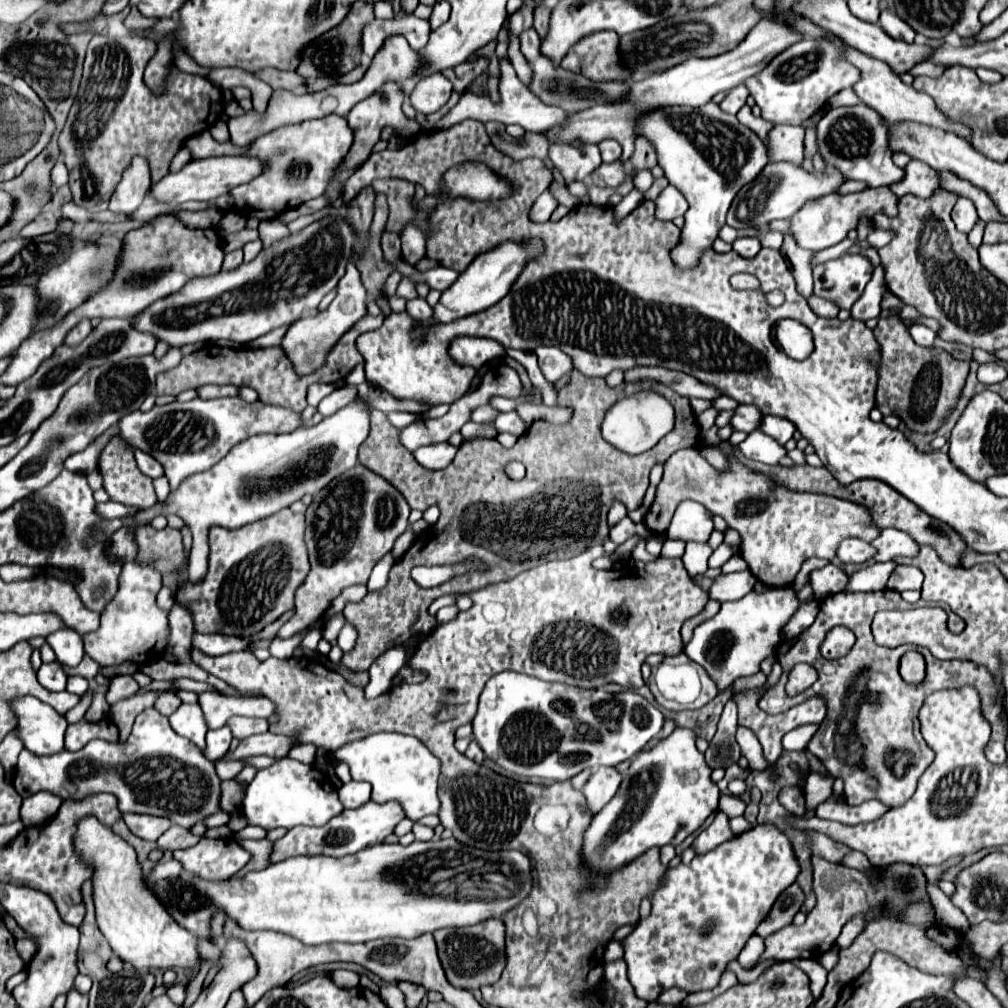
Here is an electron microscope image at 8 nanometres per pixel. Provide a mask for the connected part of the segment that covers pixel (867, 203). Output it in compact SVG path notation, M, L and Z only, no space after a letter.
M869 188L869 190L847 194L847 196L827 194L827 196L821 196L821 200L807 202L791 218L791 234L795 236L801 248L819 252L823 248L839 244L847 236L847 232L857 226L857 220L861 214L867 214L871 218L877 210L883 210L887 216L897 216L897 196L891 194L889 188Z

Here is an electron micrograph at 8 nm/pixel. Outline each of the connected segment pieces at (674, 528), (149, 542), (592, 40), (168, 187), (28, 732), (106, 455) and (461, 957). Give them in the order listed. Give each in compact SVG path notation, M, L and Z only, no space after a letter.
M683 500L683 504L679 504L679 508L675 510L675 516L667 528L667 536L683 542L709 540L709 534L713 532L711 518L713 516L711 512L707 512L707 508L699 506L697 502Z
M143 526L143 530L137 532L139 542L139 558L147 556L159 556L157 570L161 574L177 570L183 564L183 544L181 544L181 532L173 528L153 530L151 526Z
M595 32L573 44L561 60L561 68L591 80L625 80L629 74L619 64L617 32Z
M215 156L215 158L191 160L179 172L169 172L159 182L153 182L149 194L153 198L157 198L157 202L167 202L167 204L175 204L175 206L189 202L189 200L213 202L221 194L227 194L231 188L245 184L251 178L259 176L261 170L263 170L263 164L259 160L251 160L245 156Z
M17 696L11 700L11 710L17 718L17 736L27 750L35 754L55 754L63 750L67 720L51 706L33 696Z
M115 436L99 456L99 470L105 478L103 488L113 502L151 508L157 498L151 478L143 476L135 464L133 452Z
M491 918L483 924L463 926L463 928L441 928L433 932L439 958L447 980L457 988L481 988L499 980L505 968L505 926L501 920Z

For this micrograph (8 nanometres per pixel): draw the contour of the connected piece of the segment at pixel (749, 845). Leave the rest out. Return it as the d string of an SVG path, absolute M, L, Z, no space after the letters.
M759 824L733 840L719 844L703 856L695 856L689 864L679 864L677 868L667 870L663 888L659 888L651 898L651 916L641 920L621 942L625 950L623 958L629 966L627 978L635 988L635 994L647 1002L653 1002L665 988L671 986L687 992L717 986L727 962L739 956L745 942L753 936L757 924L767 916L775 898L795 882L797 874L799 864L793 856L787 836L771 824Z

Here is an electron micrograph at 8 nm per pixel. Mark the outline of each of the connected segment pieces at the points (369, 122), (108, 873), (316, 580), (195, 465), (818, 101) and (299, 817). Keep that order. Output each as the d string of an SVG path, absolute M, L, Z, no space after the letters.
M387 82L387 84L381 86L381 92L383 92L383 96L385 96L383 100L381 100L381 96L379 96L379 92L377 92L377 94L373 94L373 96L369 96L367 100L359 102L359 104L347 114L347 122L349 122L349 126L353 128L355 140L353 140L351 150L349 150L347 156L343 158L343 164L335 170L333 178L329 180L329 184L327 184L327 188L325 188L325 194L323 194L323 196L329 200L329 204L333 204L335 200L339 200L339 198L341 198L341 192L343 192L343 184L337 182L335 178L337 178L341 172L345 172L345 170L361 168L361 166L367 162L367 158L371 156L373 146L375 146L375 144L379 142L379 138L381 138L383 128L391 126L391 128L395 130L395 138L401 138L401 140L403 140L403 138L409 138L409 136L415 136L415 132L419 130L419 124L417 124L415 120L407 118L407 116L403 114L403 110L401 110L401 102L403 102L403 92L401 92L401 88L395 86L395 82L393 82L393 84Z
M83 818L77 828L75 848L95 868L93 890L97 926L121 960L129 962L135 970L181 968L191 972L201 966L203 958L197 950L197 938L181 928L161 906L157 896L147 890L137 854L125 840L115 836L111 828L99 824L95 818Z
M361 464L317 492L305 512L305 544L309 550L311 570L295 592L293 616L281 626L277 636L289 638L311 626L347 586L367 582L377 560L383 558L405 532L409 512L411 508L401 492Z
M217 398L217 400L189 400L189 402L171 402L165 406L153 406L149 412L131 412L119 420L119 428L131 446L151 454L163 468L169 480L171 492L197 472L209 470L219 462L235 444L255 436L255 434L283 434L299 428L299 414L281 408L269 406L263 402L247 404L241 398Z
M799 40L781 54L777 54L761 72L747 78L743 84L761 108L761 118L771 124L803 124L817 114L827 100L843 88L851 88L859 80L859 70L845 62L839 54L837 42Z
M283 758L255 774L253 782L245 790L241 810L253 826L261 826L265 830L283 826L291 830L295 826L325 826L333 816L343 812L343 806L339 802L337 788L329 778L319 774L313 766Z

